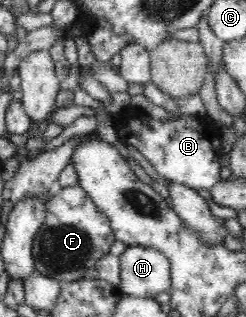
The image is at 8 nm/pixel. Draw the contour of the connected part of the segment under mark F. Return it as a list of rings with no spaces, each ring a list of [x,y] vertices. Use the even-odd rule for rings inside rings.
[[[80,185],[56,188],[46,206],[44,224],[35,234],[32,254],[35,270],[61,283],[82,279],[88,268],[109,253],[115,241],[110,221]]]

